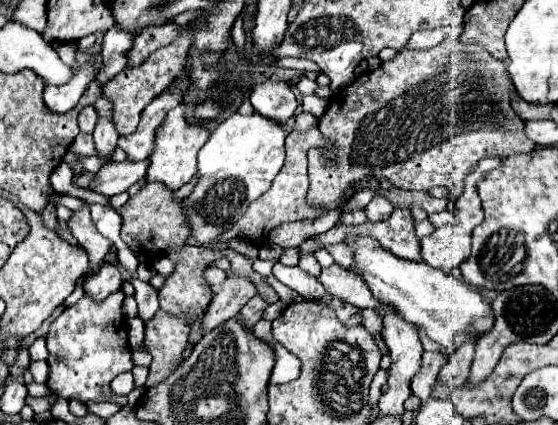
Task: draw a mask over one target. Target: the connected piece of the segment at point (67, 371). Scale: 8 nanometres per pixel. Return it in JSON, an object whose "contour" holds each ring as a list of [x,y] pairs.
{"contour":[[[118,291],[118,293],[112,293],[110,297],[106,297],[106,301],[90,301],[90,297],[82,297],[78,303],[66,307],[52,323],[50,323],[50,331],[48,331],[48,365],[50,365],[50,373],[48,373],[48,387],[72,401],[80,401],[80,403],[102,403],[102,401],[108,401],[108,399],[114,399],[114,403],[120,403],[120,405],[126,405],[126,397],[120,397],[116,395],[112,389],[110,389],[110,381],[124,373],[124,371],[132,371],[134,363],[132,363],[132,353],[130,353],[130,347],[128,347],[128,329],[126,329],[126,319],[122,315],[122,299],[124,299],[124,293]]]}

